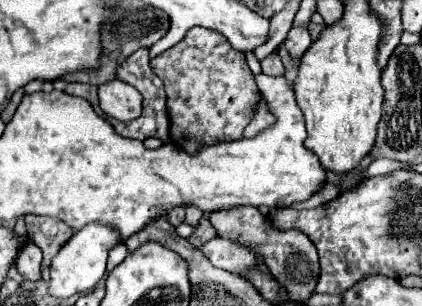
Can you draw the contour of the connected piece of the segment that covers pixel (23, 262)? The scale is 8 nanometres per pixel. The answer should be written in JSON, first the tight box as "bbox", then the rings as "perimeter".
{"bbox":[16,241,42,281],"perimeter":[[[28,241],[16,259],[16,269],[20,271],[20,275],[24,279],[38,281],[40,279],[40,261],[42,261],[42,251],[32,241]]]}

